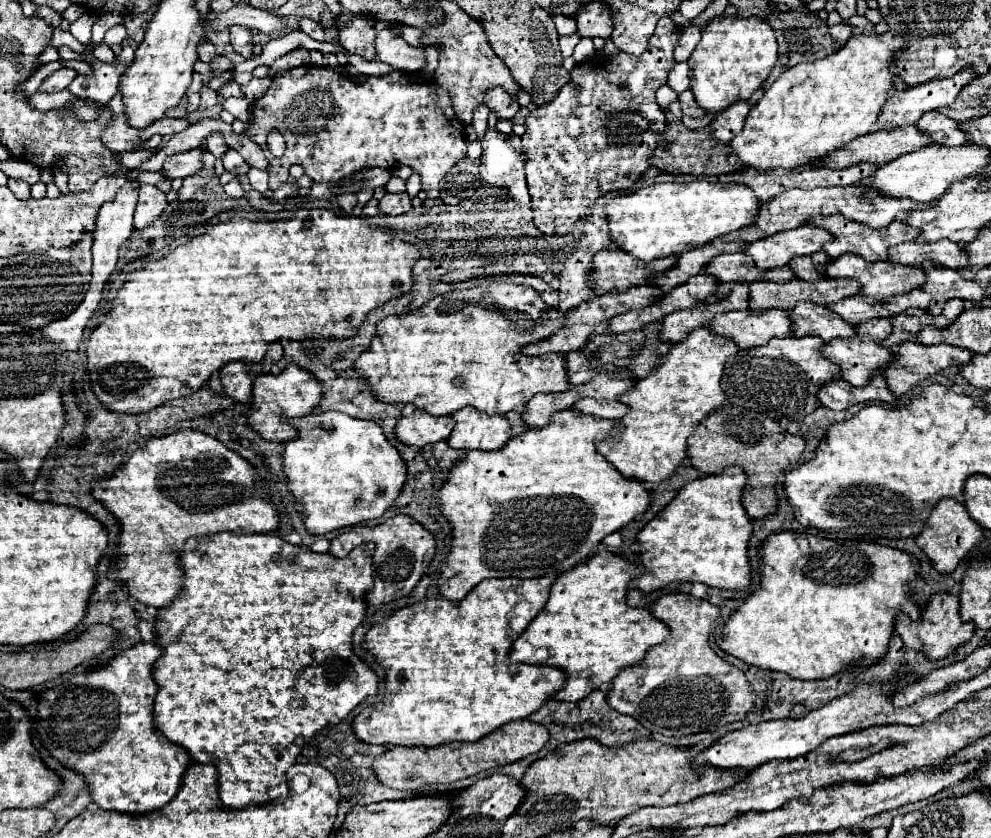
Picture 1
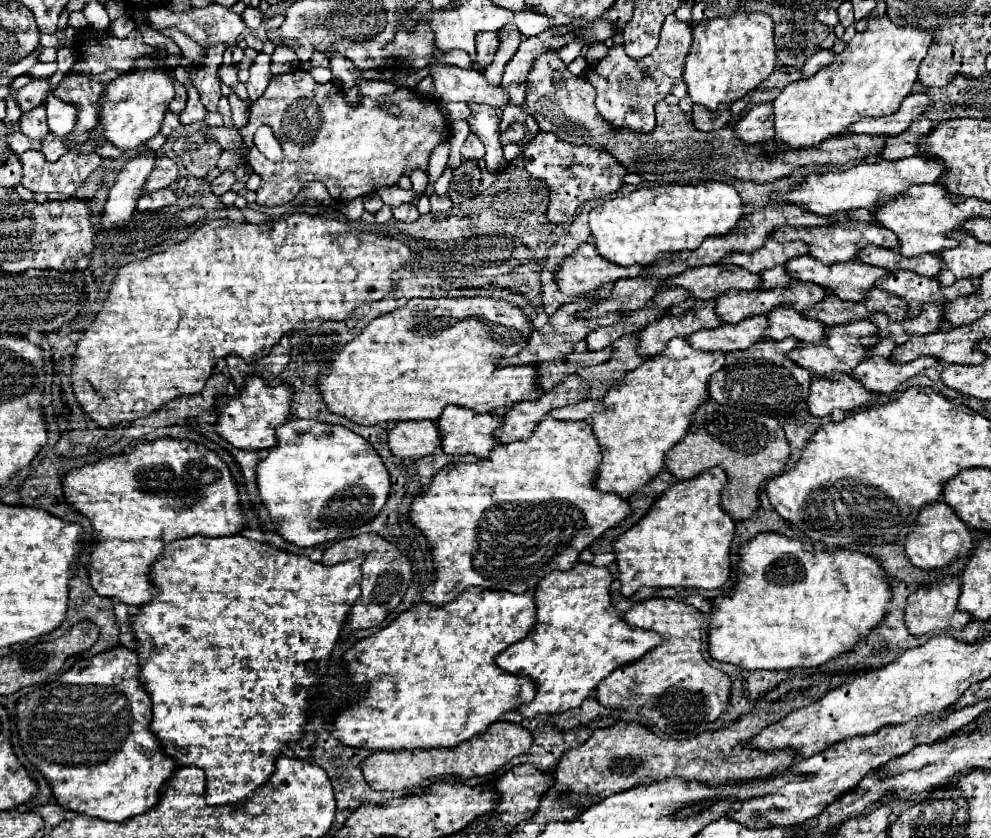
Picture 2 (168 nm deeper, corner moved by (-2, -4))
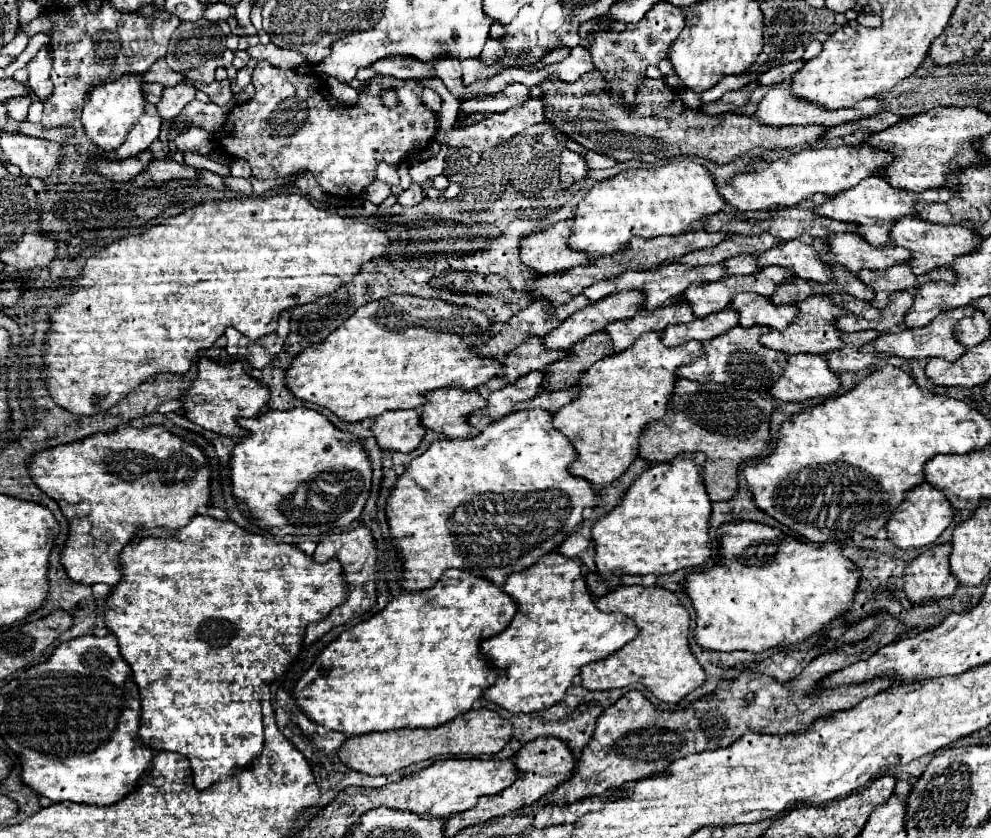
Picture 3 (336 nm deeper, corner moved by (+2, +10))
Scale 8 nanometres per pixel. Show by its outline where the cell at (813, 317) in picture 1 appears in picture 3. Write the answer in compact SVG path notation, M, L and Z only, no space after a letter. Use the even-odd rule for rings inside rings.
M740 292L730 302L732 308L738 310L738 324L744 328L750 326L770 326L776 330L784 330L796 316L796 306L774 306L768 298L760 294L746 294Z

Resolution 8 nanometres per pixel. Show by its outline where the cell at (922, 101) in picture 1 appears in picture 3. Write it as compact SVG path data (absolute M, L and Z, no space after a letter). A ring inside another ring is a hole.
M772 86L770 92L758 104L756 118L762 124L768 124L768 126L792 126L792 124L804 124L804 126L808 126L808 124L818 124L818 126L832 128L832 126L838 126L838 124L846 124L846 122L854 122L854 120L860 120L860 118L866 118L866 116L874 116L874 114L880 112L880 108L882 108L882 102L880 100L866 98L866 100L860 100L852 108L824 110L822 106L812 106L812 102L800 102L800 98L792 98L792 94L790 94L788 88Z

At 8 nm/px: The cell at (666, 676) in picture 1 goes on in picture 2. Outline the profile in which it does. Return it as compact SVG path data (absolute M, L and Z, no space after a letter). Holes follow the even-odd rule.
M650 598L634 604L632 610L624 614L624 620L636 628L650 628L656 630L660 636L664 636L662 644L644 654L640 660L630 662L626 666L620 666L614 670L606 680L602 680L596 688L596 700L606 708L616 710L628 710L646 720L646 726L654 732L662 732L666 738L688 738L694 734L700 734L710 728L712 722L716 722L722 714L730 708L730 686L732 680L726 672L712 668L704 656L702 656L702 630L704 630L704 614L696 610L690 604L684 604L680 600L670 598Z

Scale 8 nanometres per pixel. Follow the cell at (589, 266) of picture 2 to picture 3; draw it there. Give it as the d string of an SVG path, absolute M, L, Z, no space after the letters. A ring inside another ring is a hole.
M558 222L548 228L530 230L526 238L520 240L520 260L536 274L564 272L574 266L592 264L594 260L586 252L570 250L566 244L570 236L568 222Z

